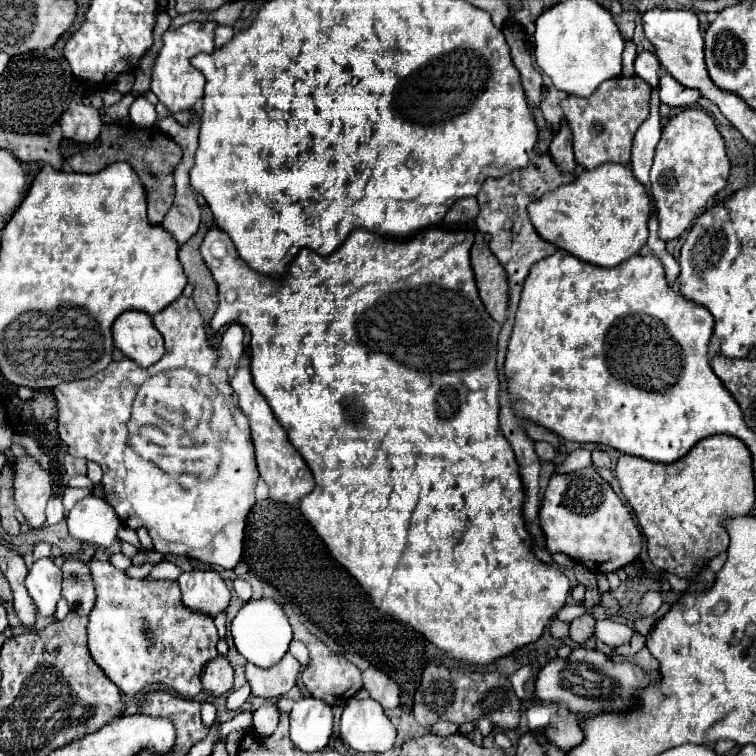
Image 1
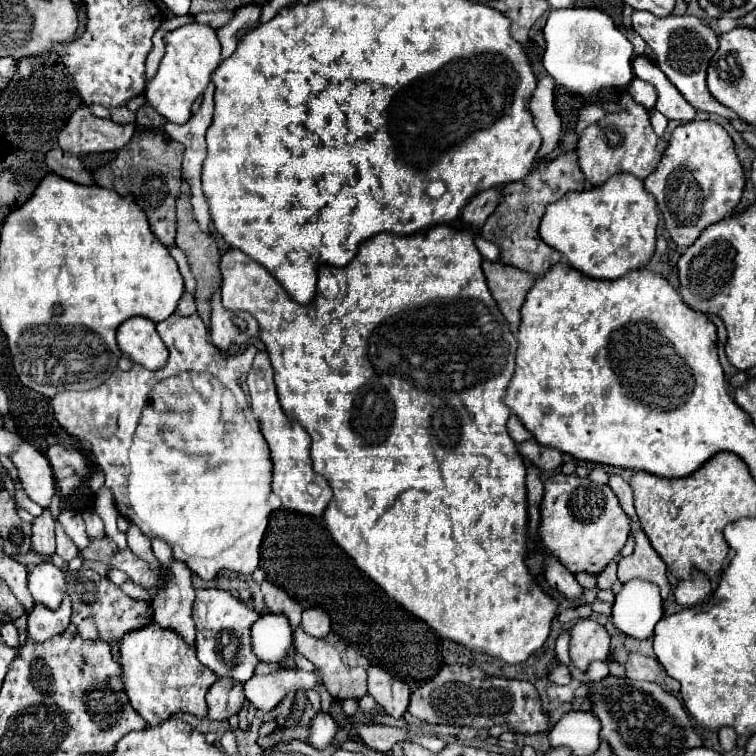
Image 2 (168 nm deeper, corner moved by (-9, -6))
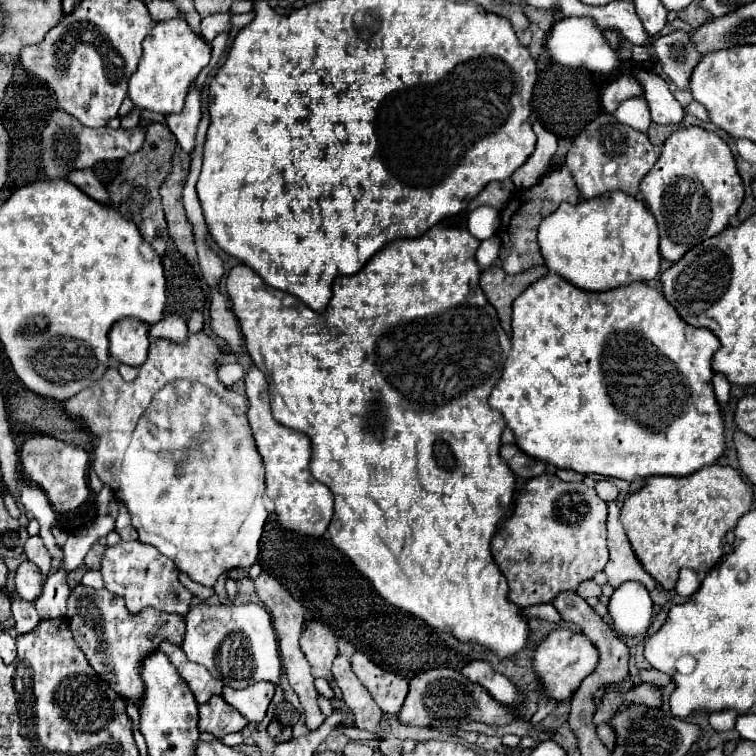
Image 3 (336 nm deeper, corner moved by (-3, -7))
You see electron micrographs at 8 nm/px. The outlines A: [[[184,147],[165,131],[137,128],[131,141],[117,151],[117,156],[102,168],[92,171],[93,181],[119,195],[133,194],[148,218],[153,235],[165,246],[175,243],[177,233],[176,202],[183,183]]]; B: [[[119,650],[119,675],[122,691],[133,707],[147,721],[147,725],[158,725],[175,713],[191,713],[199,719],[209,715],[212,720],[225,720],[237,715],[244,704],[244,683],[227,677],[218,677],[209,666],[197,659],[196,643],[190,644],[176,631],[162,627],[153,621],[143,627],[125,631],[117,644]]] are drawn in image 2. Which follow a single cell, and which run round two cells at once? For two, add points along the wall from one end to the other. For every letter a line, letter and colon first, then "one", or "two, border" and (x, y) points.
A: one
B: two, border (218, 677), (208, 688), (205, 695), (208, 714)

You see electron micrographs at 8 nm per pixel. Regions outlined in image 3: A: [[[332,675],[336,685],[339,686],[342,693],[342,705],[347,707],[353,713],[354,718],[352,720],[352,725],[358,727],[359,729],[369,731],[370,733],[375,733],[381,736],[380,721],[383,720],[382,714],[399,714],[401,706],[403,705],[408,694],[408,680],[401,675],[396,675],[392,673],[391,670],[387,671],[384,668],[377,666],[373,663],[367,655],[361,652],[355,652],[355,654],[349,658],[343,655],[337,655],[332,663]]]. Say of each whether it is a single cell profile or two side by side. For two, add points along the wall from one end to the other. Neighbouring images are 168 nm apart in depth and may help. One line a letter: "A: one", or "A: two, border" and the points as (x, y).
A: two, border (350, 659), (352, 672), (366, 688), (382, 713)

